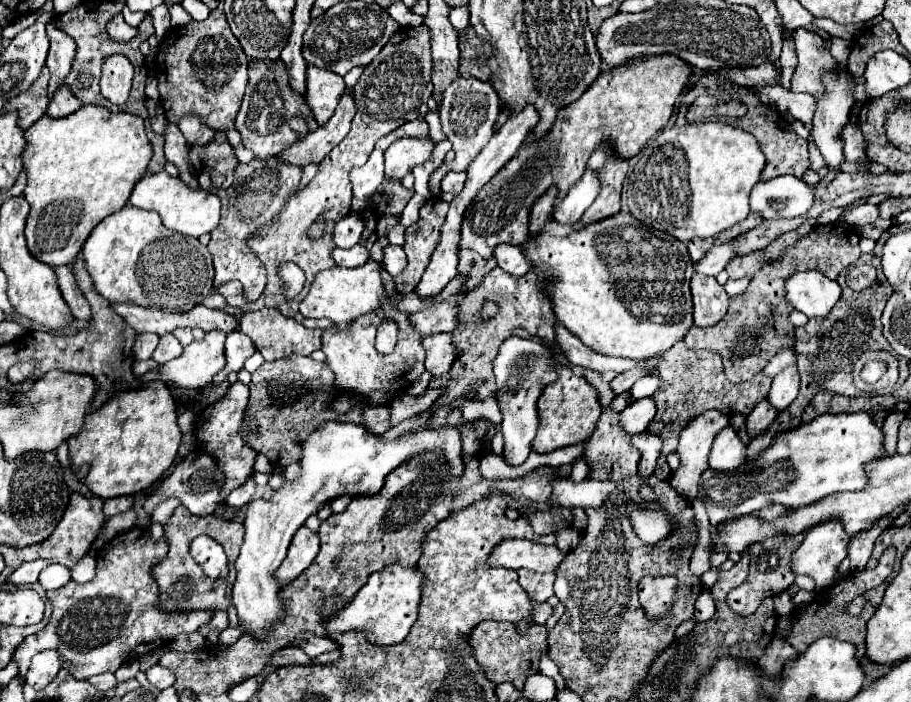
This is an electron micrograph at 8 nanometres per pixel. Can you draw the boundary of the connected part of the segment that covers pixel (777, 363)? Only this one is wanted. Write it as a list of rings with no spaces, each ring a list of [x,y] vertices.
[[[781,350],[781,352],[777,352],[773,358],[771,358],[771,362],[763,368],[763,372],[765,374],[769,374],[769,376],[777,376],[785,366],[789,366],[793,362],[793,356],[791,356],[791,352],[787,352],[787,350]]]

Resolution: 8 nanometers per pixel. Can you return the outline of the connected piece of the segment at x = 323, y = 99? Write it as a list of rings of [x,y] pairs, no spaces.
[[[307,66],[307,90],[305,90],[305,100],[309,102],[315,118],[319,124],[325,124],[337,108],[337,102],[343,94],[343,78],[317,68],[317,66]]]

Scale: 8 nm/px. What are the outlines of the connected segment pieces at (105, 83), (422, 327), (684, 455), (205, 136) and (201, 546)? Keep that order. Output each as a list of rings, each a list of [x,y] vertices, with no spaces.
[[[111,56],[103,64],[103,76],[101,76],[101,88],[111,90],[111,102],[113,104],[125,104],[129,98],[133,80],[133,66],[125,56]]]
[[[437,304],[437,306],[427,308],[423,312],[411,314],[409,324],[423,338],[431,336],[431,334],[451,332],[457,324],[457,308],[453,308],[449,304]]]
[[[709,410],[697,416],[685,432],[681,432],[677,454],[681,456],[681,466],[671,474],[671,486],[683,494],[687,500],[695,500],[701,474],[707,470],[707,456],[715,436],[729,426],[729,416],[719,410]]]
[[[187,116],[185,120],[179,120],[179,130],[187,140],[187,146],[207,146],[213,140],[213,130],[205,128],[205,124],[201,124],[201,120],[197,120],[197,116]]]
[[[199,536],[193,544],[191,544],[191,556],[195,558],[197,564],[201,564],[201,568],[205,570],[205,574],[209,578],[225,578],[229,574],[229,566],[227,566],[227,554],[223,550],[221,544],[217,544],[213,538],[209,536]]]

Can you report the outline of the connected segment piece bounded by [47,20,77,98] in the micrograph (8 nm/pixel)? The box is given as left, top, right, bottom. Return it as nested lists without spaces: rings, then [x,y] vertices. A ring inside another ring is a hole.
[[[55,20],[47,22],[47,36],[49,36],[49,56],[47,56],[47,68],[51,70],[51,80],[49,80],[49,98],[53,98],[55,90],[61,88],[65,76],[71,70],[71,62],[75,58],[75,48],[73,40],[57,26]]]

